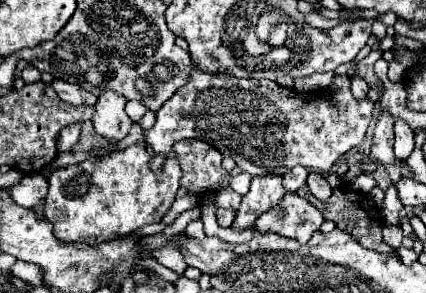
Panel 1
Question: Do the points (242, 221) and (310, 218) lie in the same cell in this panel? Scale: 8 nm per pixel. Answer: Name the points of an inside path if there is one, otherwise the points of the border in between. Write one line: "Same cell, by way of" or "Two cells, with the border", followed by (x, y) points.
Two cells, with the border (256, 229), (256, 219), (261, 214), (267, 212), (267, 210), (270, 210), (276, 203), (279, 203), (286, 191)

